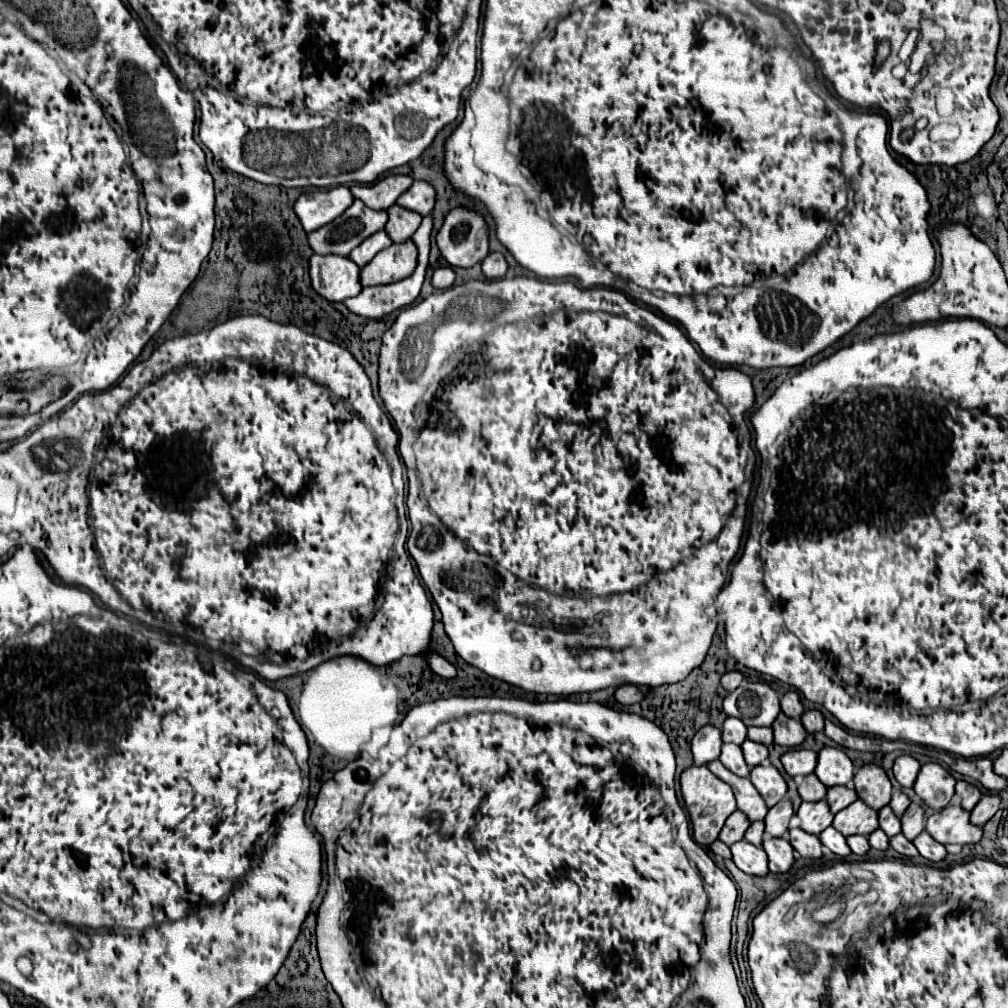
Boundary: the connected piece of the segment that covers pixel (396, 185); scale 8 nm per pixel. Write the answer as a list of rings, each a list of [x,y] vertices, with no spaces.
[[[390,175],[372,185],[352,185],[350,191],[354,199],[360,199],[370,209],[388,209],[396,199],[412,185],[412,179],[406,175]]]

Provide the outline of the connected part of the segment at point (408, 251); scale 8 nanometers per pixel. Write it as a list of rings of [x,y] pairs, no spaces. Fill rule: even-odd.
[[[412,241],[394,243],[382,249],[366,267],[360,269],[360,285],[388,285],[412,275],[416,267],[416,245]]]

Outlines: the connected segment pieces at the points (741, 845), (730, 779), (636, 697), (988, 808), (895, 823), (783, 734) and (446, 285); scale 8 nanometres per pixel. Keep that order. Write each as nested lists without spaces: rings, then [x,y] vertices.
[[[738,841],[736,845],[730,847],[732,859],[738,869],[742,869],[748,875],[764,877],[768,875],[768,857],[762,847],[752,847],[748,841]]]
[[[712,761],[708,763],[708,769],[722,779],[724,783],[728,783],[736,795],[736,803],[738,809],[754,823],[754,821],[762,821],[768,813],[768,807],[764,805],[764,799],[760,797],[760,793],[756,793],[756,789],[752,789],[752,783],[748,779],[736,777],[734,773],[728,773],[728,769],[724,769],[724,765],[720,765],[720,761]]]
[[[622,685],[622,687],[618,687],[616,691],[614,691],[614,699],[618,701],[618,703],[622,703],[622,705],[632,705],[632,703],[638,703],[638,701],[642,701],[642,693],[640,693],[640,689],[638,687],[634,687],[634,685]]]
[[[984,795],[978,801],[978,805],[974,807],[974,811],[970,813],[970,823],[972,825],[986,825],[986,821],[990,821],[994,817],[998,807],[1000,807],[998,795]]]
[[[886,805],[884,809],[878,811],[880,815],[880,829],[888,835],[888,837],[894,837],[900,833],[900,819],[892,813],[892,809]]]
[[[782,713],[776,717],[772,729],[774,729],[774,743],[784,747],[798,747],[806,737],[806,729],[802,727],[802,723],[798,719],[784,717]]]
[[[440,267],[440,269],[436,269],[434,271],[434,275],[432,275],[432,285],[436,287],[436,289],[450,289],[452,287],[452,283],[454,283],[454,271],[450,269],[450,267]]]

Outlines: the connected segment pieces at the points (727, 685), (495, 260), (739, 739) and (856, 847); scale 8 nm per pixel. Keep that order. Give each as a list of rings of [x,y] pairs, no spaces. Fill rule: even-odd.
[[[728,671],[728,673],[724,673],[722,675],[722,679],[720,679],[720,683],[722,683],[722,687],[726,689],[726,691],[734,691],[740,683],[742,683],[742,673],[738,673],[738,671]]]
[[[490,253],[482,261],[482,273],[486,275],[486,279],[500,279],[506,275],[506,271],[508,271],[508,263],[502,253]]]
[[[728,717],[722,725],[722,741],[742,745],[744,739],[746,739],[746,725],[740,719]]]
[[[848,837],[846,841],[848,841],[848,847],[852,849],[852,853],[856,853],[856,855],[866,855],[870,851],[866,837]]]

